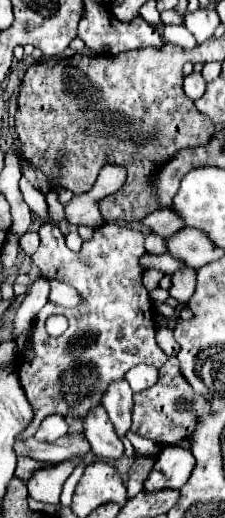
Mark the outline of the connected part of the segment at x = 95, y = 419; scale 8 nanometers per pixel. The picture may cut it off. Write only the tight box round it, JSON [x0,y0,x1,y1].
[82,403,124,459]

